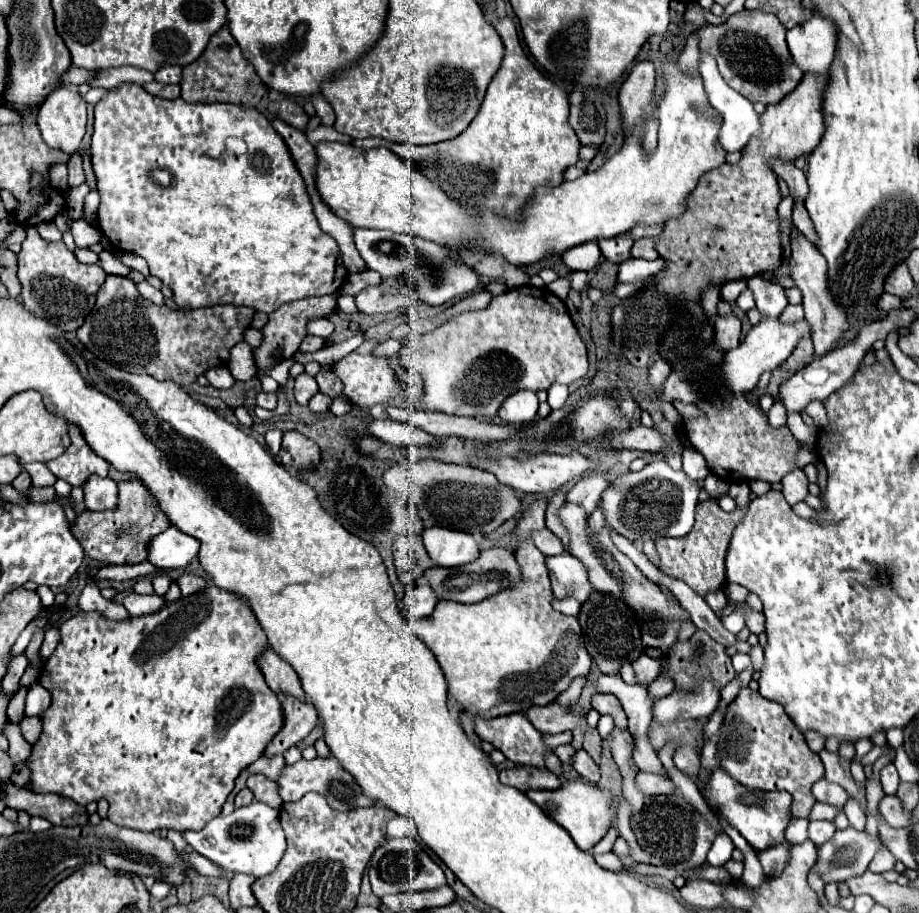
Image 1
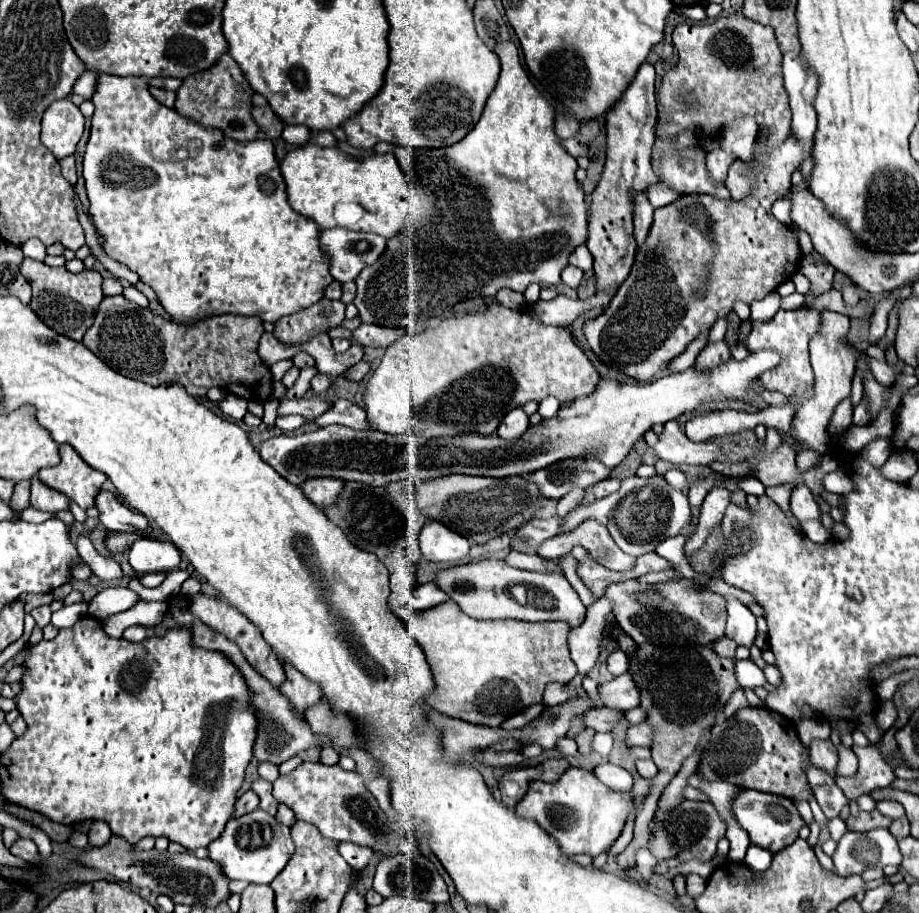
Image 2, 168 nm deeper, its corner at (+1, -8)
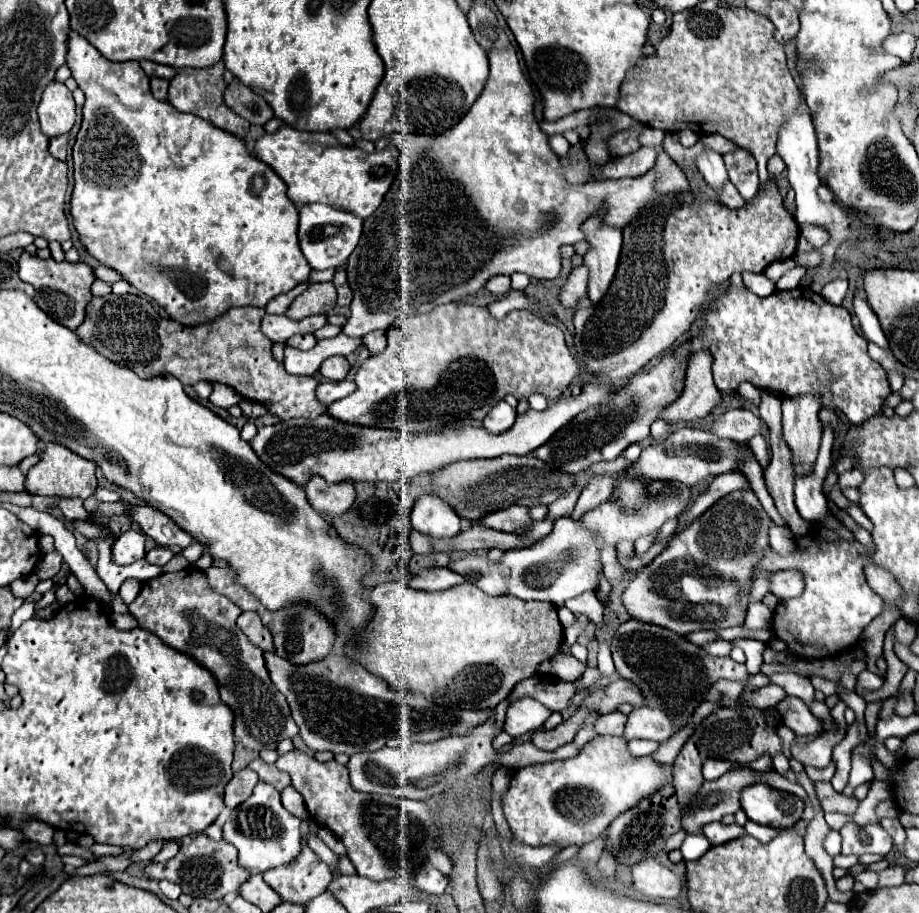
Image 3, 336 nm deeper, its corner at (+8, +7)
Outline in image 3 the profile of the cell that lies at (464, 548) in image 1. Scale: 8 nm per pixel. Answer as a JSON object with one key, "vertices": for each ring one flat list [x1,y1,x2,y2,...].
{"vertices":[[424,494,412,508,412,528,432,538,454,538,460,532,460,518,434,494]]}

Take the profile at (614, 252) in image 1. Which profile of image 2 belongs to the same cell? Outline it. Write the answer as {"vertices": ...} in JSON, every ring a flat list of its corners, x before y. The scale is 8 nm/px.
{"vertices":[[643,63,623,93,619,103,607,113,607,159,601,179,591,197,589,215,589,239,587,249,593,255,593,271,597,279,597,291,613,293,619,287,635,261,637,243,633,239,633,195,645,191,657,183,657,175,651,169,651,147,655,143,653,127,657,117,655,105,655,69,651,63]]}

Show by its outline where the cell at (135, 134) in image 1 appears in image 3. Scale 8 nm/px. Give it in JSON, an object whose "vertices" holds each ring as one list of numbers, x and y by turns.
{"vertices":[[72,32,72,40,68,48,68,68,72,70,74,80,78,82,80,90,86,94,84,102,84,118,82,126,74,144,74,192,70,202,70,212,74,216,74,228,80,234,82,244,88,252,98,258,104,266,110,266,122,272,124,280,128,280,136,290,144,292,146,296,154,298,170,318,182,324,202,324,208,322,228,308,234,306,266,306,278,294,290,292,300,282,306,282,312,274,308,260,300,252,300,244,296,240,296,224,298,224,298,208,286,196,286,184,276,176,276,172,258,160,246,146,242,138,236,138,220,128,214,128,206,120,200,120,192,114,182,114,166,100,156,100,150,92,150,78,140,68,140,62,110,62,100,52,88,44,88,40,80,38,80,34]]}

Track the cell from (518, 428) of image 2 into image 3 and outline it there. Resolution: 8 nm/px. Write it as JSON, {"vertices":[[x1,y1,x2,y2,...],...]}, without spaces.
{"vertices":[[500,400,500,402,488,412,488,416,486,416,486,420,484,420,484,426,488,428,488,432,500,434,500,432,512,428,514,420,516,420,516,410,514,410,506,400]]}

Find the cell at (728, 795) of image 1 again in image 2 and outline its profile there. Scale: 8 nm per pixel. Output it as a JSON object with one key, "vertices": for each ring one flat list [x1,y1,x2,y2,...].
{"vertices":[[745,789,743,793,739,793,739,797,735,797,733,813,739,825,749,833,751,843,763,849,769,849,771,853,777,853,789,843,793,843,799,837,799,829,805,825,803,817,799,815,791,799,781,797,781,795,771,795,771,793,759,793,751,789]]}

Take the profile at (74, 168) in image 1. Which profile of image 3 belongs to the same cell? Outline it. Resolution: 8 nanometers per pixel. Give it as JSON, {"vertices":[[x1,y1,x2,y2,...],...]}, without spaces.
{"vertices":[[66,136,52,138,52,140,50,140,50,154,52,154,56,160,66,160,66,144,68,144,68,138,66,138]]}

